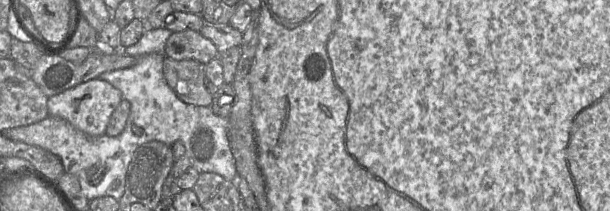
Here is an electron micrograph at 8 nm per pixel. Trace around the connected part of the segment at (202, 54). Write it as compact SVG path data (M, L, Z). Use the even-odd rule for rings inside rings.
M200 31L173 32L165 45L165 56L174 60L195 60L203 64L219 56L214 43Z

